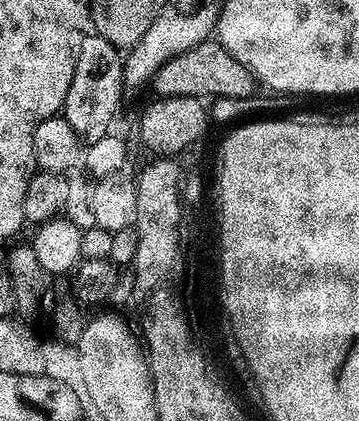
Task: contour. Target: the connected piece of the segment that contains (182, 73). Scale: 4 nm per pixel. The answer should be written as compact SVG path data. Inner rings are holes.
M208 39L185 51L180 57L169 59L153 78L159 97L250 97L256 92L257 78L241 64L218 40Z

